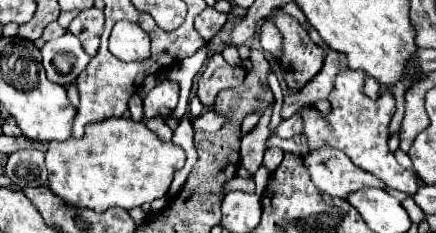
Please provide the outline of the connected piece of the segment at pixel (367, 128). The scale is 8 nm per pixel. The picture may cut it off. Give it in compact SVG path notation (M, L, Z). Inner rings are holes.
M341 70L337 74L337 78L333 82L333 90L329 94L331 112L321 114L313 106L301 110L303 134L305 134L307 144L309 144L309 154L321 150L323 146L341 150L353 160L355 166L359 166L365 172L375 174L377 178L387 182L389 188L401 190L401 192L407 192L413 196L417 192L415 174L405 170L403 166L399 166L399 162L395 160L395 156L389 152L389 146L387 146L389 122L395 114L395 98L393 98L391 90L385 88L377 100L371 100L369 96L365 96L361 92L363 78L365 78L365 74L361 74L361 70L359 72Z

